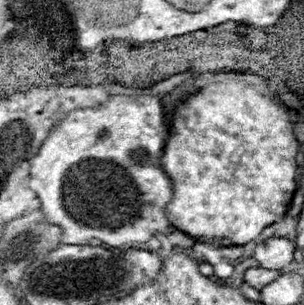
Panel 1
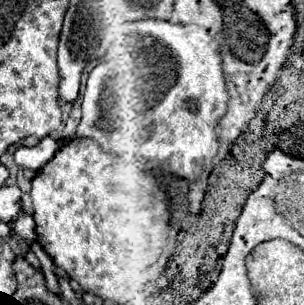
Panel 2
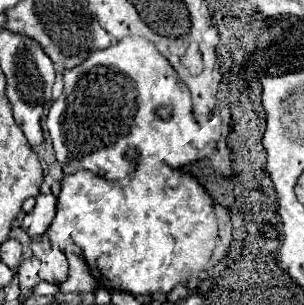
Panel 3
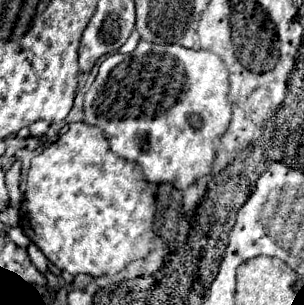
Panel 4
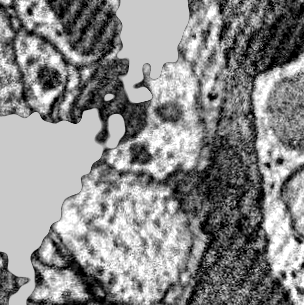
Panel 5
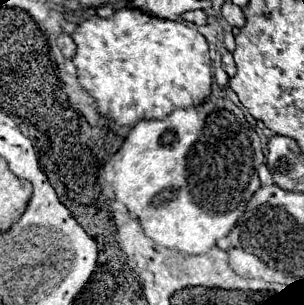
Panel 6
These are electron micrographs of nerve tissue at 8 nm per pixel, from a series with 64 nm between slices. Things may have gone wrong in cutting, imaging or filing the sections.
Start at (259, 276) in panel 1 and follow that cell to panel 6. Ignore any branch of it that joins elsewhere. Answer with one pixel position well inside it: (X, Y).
(232, 13)

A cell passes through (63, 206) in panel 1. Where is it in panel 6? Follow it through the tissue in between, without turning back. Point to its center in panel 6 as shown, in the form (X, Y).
(190, 171)

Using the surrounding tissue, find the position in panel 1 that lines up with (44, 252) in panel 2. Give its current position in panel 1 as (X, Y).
(296, 191)

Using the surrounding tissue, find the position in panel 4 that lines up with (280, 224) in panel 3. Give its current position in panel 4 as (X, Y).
(210, 293)

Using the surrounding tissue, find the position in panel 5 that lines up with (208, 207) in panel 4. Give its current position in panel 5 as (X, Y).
(226, 164)

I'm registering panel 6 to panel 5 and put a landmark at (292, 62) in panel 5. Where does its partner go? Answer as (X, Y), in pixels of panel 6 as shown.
(65, 294)

